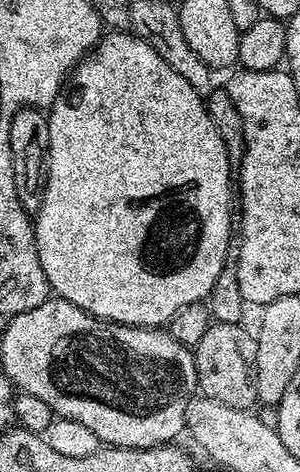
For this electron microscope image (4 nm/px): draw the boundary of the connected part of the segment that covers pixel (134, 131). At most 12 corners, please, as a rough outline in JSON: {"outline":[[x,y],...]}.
{"outline":[[103,34],[48,108],[59,299],[169,324],[228,266],[205,98]]}

